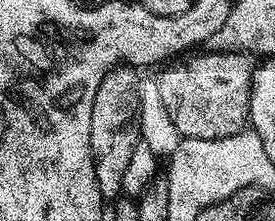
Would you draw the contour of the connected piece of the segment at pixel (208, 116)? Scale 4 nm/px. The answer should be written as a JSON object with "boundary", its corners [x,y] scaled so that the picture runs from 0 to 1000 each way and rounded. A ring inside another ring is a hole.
{"boundary":[[[884,231],[767,244],[702,244],[615,281],[593,308],[600,321],[564,344],[593,471],[665,624],[836,620],[891,570],[916,398],[920,253]]]}

